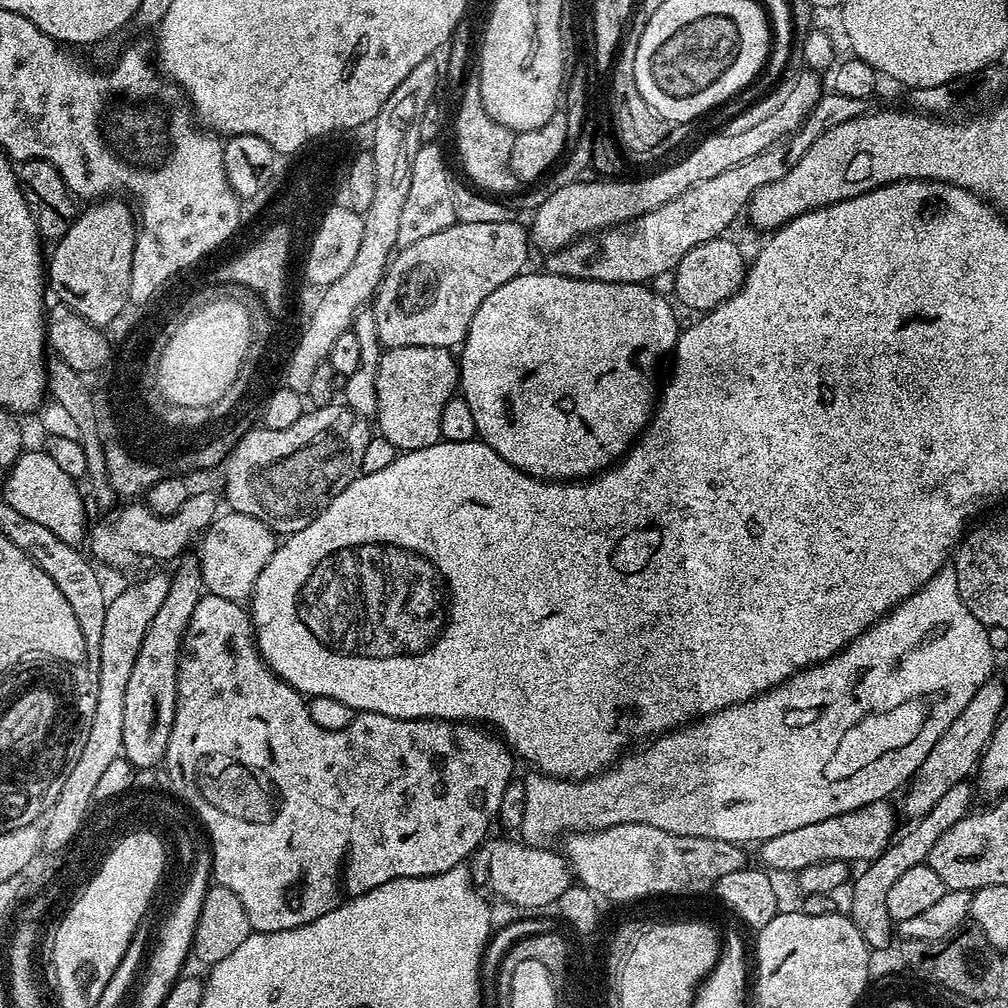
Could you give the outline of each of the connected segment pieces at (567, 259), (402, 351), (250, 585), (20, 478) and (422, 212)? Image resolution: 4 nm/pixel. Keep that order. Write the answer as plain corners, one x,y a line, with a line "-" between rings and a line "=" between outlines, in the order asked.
828,90
820,97
820,101
810,110
803,125
796,132
791,132
784,140
770,146
770,150
762,150
750,162
742,162
742,166
734,166
730,170
722,170
714,178
702,178
702,182
694,182
678,198
658,206
658,210
642,214
638,218
618,224
615,228
606,228
595,235
581,236
573,240
567,248
561,248
559,271
571,274
579,280
597,280
598,282
614,282
615,284
648,284
654,274
671,272
687,252
694,246
702,246
702,242
719,240
724,232
747,209
748,201
762,186
770,182
778,182
778,178
786,178
802,154
810,150
822,134
835,132
842,122
850,122
859,116
867,116
870,111
868,100
862,98
846,98
846,94
838,94
=
398,346
381,351
378,362
378,406
374,417
379,435
384,436
401,453
434,446
440,438
442,409
451,396
457,395
460,369
455,355
438,346
=
224,510
202,533
199,544
198,555
205,589
218,598
244,602
251,597
258,574
262,574
266,562
270,562
276,553
278,536
270,526
266,526
266,522
250,518
250,514
=
25,450
20,453
20,457
7,469
4,480
4,492
2,498
18,514
23,514
25,518
39,522
41,526
46,526
53,534
58,534
62,542
83,545
86,540
86,533
90,528
88,516
84,513
84,500
80,497
81,485
70,478
70,474
63,472
54,458
48,456
47,451
31,452
=
421,143
418,154
414,158
414,166
410,174
410,191
402,210
402,219
398,225
398,245
400,248
418,242
418,238
426,238
426,234
438,234
438,230
446,230
457,223
455,206
457,193
452,193
452,180
448,177
448,164
444,161
444,152
439,143

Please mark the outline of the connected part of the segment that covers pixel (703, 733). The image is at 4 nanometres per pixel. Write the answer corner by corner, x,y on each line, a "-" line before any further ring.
945,566
913,596
903,600
898,607
883,616
877,624
867,628
857,640
852,640
835,656
829,656
828,659
813,664
811,668
803,668
801,672
795,672
786,683
771,688
769,692
764,692
753,700
747,700
741,704
732,704
709,716
699,717
695,722
684,725
683,728
669,730
664,735
655,737
647,745
649,748
645,752
629,751
611,768
606,768
597,776
590,776
586,780
557,780
554,776
532,774
524,784
524,821
520,824
521,830
524,831
523,839
533,846
540,846
545,843
543,840
547,836
556,836
563,828
566,830
565,833
572,834
609,828
615,824
649,824
658,826
658,830
683,836
701,836
741,846
749,846
748,844
758,846
764,840
774,838
778,834
786,834
786,830
798,830
798,826
811,826
814,822
834,818
834,814
846,814
870,802
888,800
891,792
899,793
911,781
922,766
926,754
934,750
934,742
942,738
946,730
946,722
938,712
938,700
958,692
966,680
966,674
987,674
991,677
994,672
992,659
994,659
994,653
990,646
988,629
982,622
978,622
978,618
974,618
974,614
970,614
970,610
966,610
958,594
955,567

